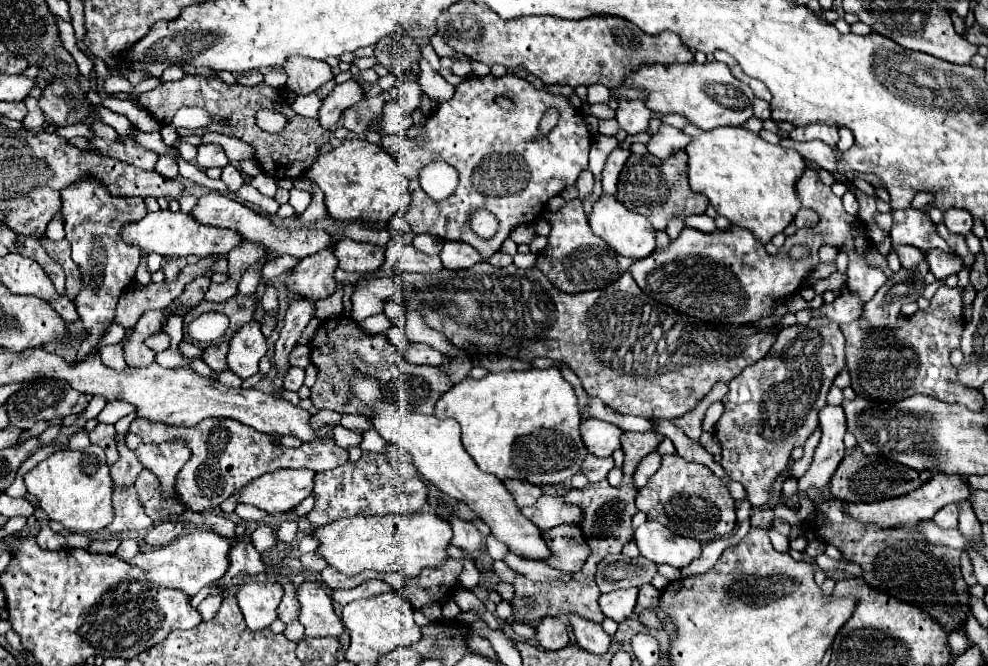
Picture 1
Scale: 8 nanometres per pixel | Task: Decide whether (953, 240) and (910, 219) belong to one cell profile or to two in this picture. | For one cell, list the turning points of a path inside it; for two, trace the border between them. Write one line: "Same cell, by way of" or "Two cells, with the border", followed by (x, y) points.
Two cells, with the border (935, 225), (935, 231), (939, 234), (940, 237), (942, 237), (947, 242), (951, 249)

